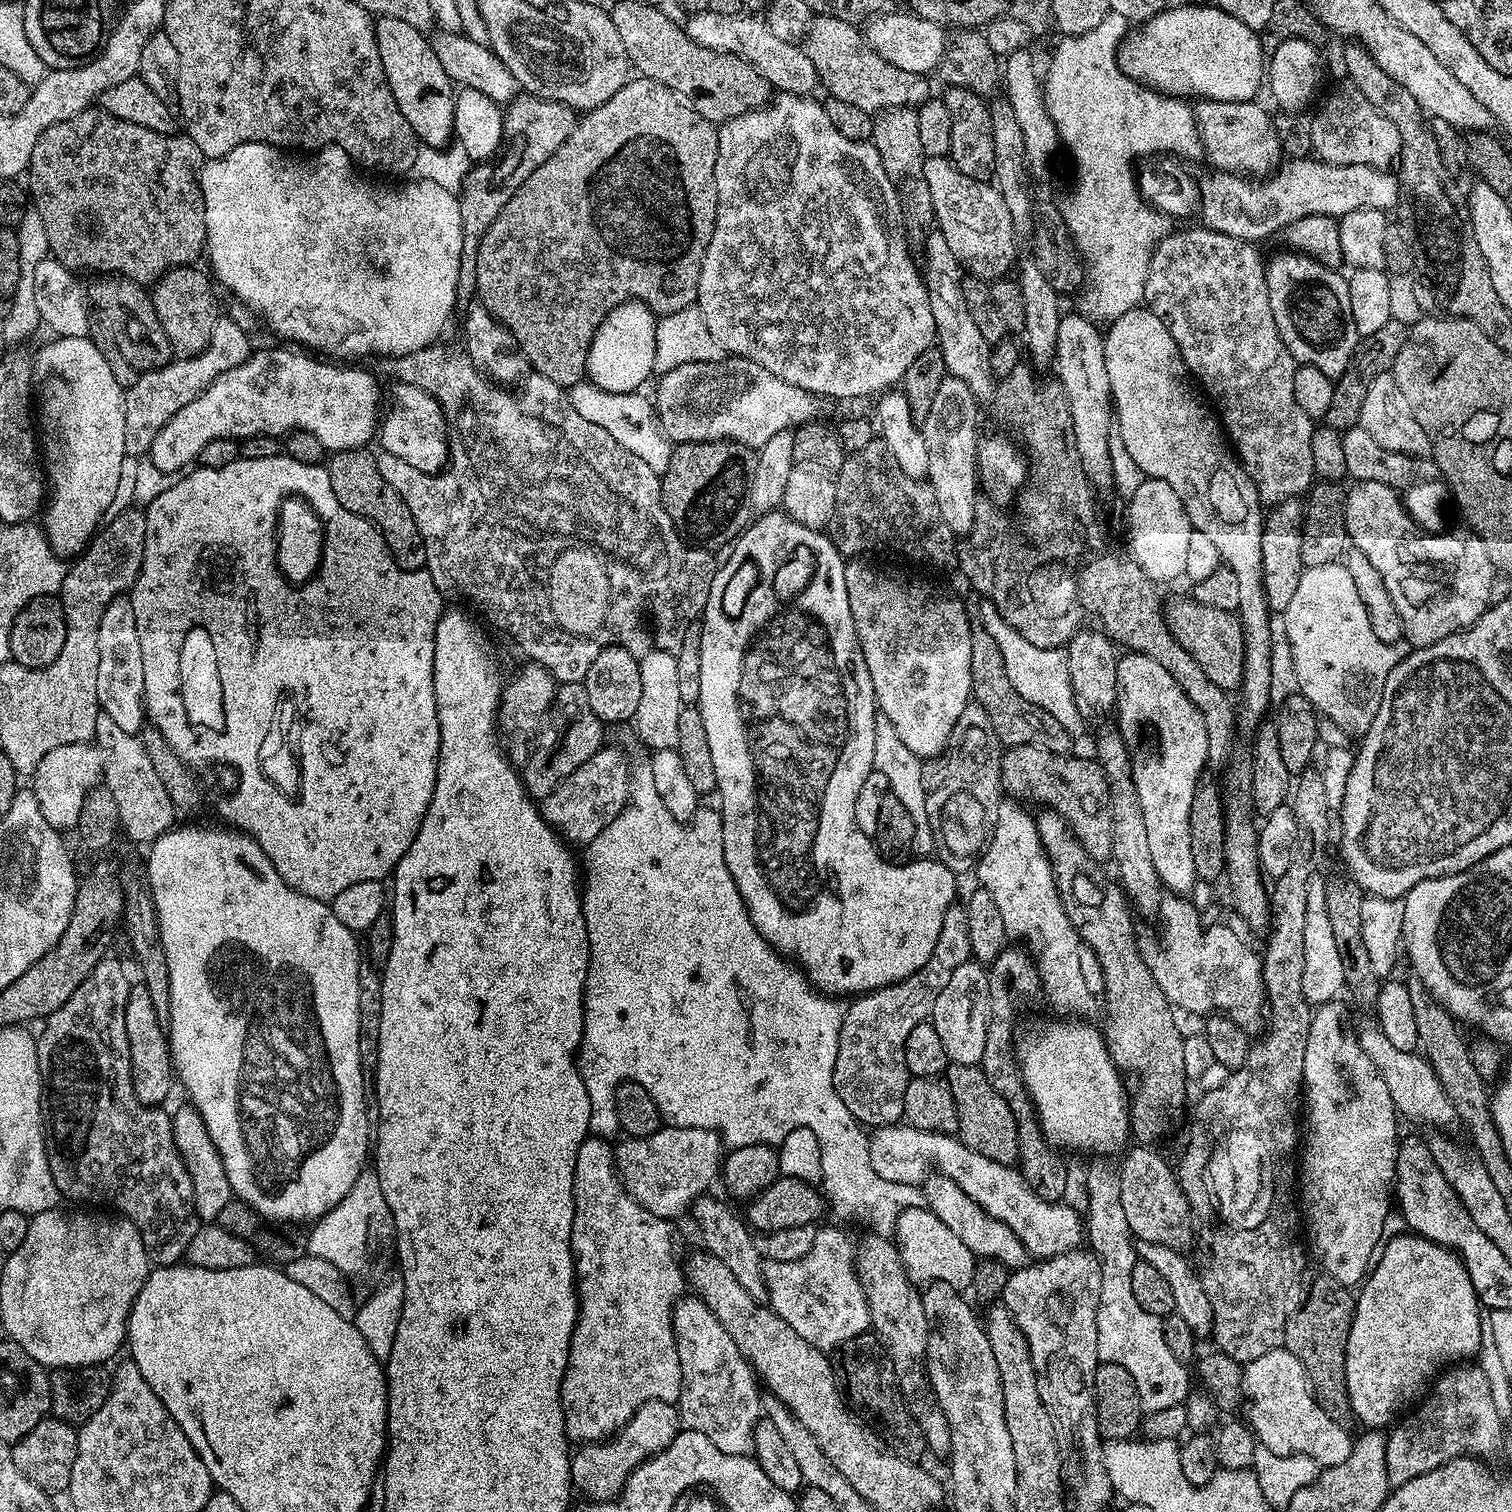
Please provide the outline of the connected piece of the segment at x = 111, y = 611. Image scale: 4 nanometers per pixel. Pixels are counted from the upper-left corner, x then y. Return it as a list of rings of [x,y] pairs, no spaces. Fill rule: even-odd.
[[[127,595],[116,596],[102,614],[102,626],[98,626],[98,702],[101,713],[127,732],[139,733],[144,721],[144,656],[145,648],[138,642],[138,626],[134,618],[134,606]]]

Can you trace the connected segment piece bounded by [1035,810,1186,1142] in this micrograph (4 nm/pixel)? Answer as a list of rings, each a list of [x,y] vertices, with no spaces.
[[[1051,810],[1041,811],[1041,816],[1037,815],[1035,817],[1036,829],[1040,835],[1040,841],[1044,847],[1044,853],[1048,855],[1048,860],[1052,864],[1052,873],[1056,875],[1056,889],[1060,892],[1060,901],[1062,906],[1066,910],[1066,914],[1070,918],[1070,922],[1074,926],[1076,933],[1080,935],[1081,941],[1090,950],[1094,950],[1094,954],[1098,958],[1098,962],[1102,966],[1102,974],[1104,975],[1104,990],[1102,993],[1102,1000],[1104,1000],[1104,1024],[1102,1023],[1102,1035],[1108,1045],[1108,1052],[1112,1055],[1112,1060],[1116,1063],[1117,1068],[1121,1070],[1127,1070],[1129,1068],[1132,1072],[1144,1072],[1144,1077],[1140,1080],[1140,1089],[1134,1092],[1134,1099],[1130,1104],[1130,1132],[1133,1137],[1136,1136],[1137,1141],[1140,1142],[1152,1142],[1155,1136],[1160,1136],[1168,1128],[1168,1123],[1172,1120],[1172,1108],[1176,1108],[1184,1100],[1184,1084],[1186,1084],[1186,1077],[1183,1070],[1183,1044],[1185,1037],[1180,1034],[1179,1030],[1176,1029],[1176,1020],[1172,1017],[1172,1012],[1174,1013],[1173,1005],[1168,1003],[1166,994],[1158,986],[1158,982],[1154,978],[1154,974],[1146,966],[1144,957],[1142,955],[1141,945],[1136,945],[1136,928],[1132,925],[1132,912],[1128,909],[1128,904],[1130,905],[1129,897],[1126,895],[1125,889],[1121,887],[1115,879],[1108,880],[1108,876],[1103,872],[1101,865],[1095,860],[1095,858],[1089,854],[1089,852],[1080,845],[1080,840],[1072,833],[1072,829],[1069,828],[1066,821],[1059,816],[1058,813]]]

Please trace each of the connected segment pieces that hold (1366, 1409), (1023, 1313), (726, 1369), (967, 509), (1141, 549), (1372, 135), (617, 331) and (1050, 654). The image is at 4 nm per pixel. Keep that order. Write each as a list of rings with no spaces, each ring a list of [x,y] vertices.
[[[1405,1234],[1387,1241],[1381,1261],[1371,1265],[1360,1290],[1360,1296],[1358,1292],[1354,1300],[1356,1309],[1346,1342],[1348,1397],[1353,1417],[1359,1423],[1361,1420],[1365,1429],[1384,1430],[1405,1411],[1407,1404],[1415,1405],[1445,1369],[1479,1353],[1486,1324],[1482,1314],[1480,1318],[1480,1297],[1470,1282],[1464,1261],[1453,1249],[1435,1244],[1425,1236]]]
[[[1079,1248],[1009,1271],[1004,1287],[1002,1304],[1008,1307],[1007,1315],[1026,1338],[1041,1393],[1045,1401],[1053,1405],[1056,1403],[1068,1416],[1091,1417],[1094,1412],[1096,1369],[1101,1365],[1096,1315],[1099,1310],[1102,1278],[1103,1268],[1098,1254],[1090,1248]]]
[[[695,1294],[681,1295],[672,1311],[672,1329],[674,1342],[678,1346],[678,1362],[680,1363],[680,1423],[687,1431],[706,1434],[718,1450],[726,1454],[747,1456],[752,1451],[754,1442],[754,1426],[762,1418],[762,1392],[758,1387],[758,1377],[752,1365],[744,1359],[738,1350],[734,1338],[726,1334],[722,1322],[714,1318],[714,1314]]]
[[[945,375],[942,386],[938,386],[938,394],[930,402],[930,414],[922,421],[922,431],[926,438],[926,451],[930,453],[930,466],[926,477],[934,490],[934,498],[938,498],[938,510],[942,510],[942,518],[946,526],[957,538],[963,538],[976,525],[976,505],[978,497],[978,473],[976,471],[976,450],[978,435],[976,436],[976,404],[978,397],[956,376]]]
[[[1146,478],[1127,501],[1128,548],[1132,559],[1154,580],[1163,586],[1167,580],[1181,579],[1186,570],[1186,553],[1190,534],[1194,531],[1190,518],[1182,506],[1182,498],[1170,490],[1165,480]]]
[[[1347,87],[1330,93],[1317,110],[1316,117],[1310,120],[1313,153],[1331,164],[1369,164],[1382,169],[1395,165],[1400,158],[1398,126],[1382,115],[1362,90]]]
[[[639,300],[620,304],[598,326],[588,355],[587,379],[602,390],[622,394],[637,391],[640,383],[653,375],[657,315]]]
[[[981,603],[982,622],[986,622],[986,630],[990,630],[990,638],[998,642],[998,650],[1002,650],[1002,658],[1006,662],[1006,674],[1010,674],[1010,682],[1014,682],[1014,690],[1026,698],[1026,702],[1034,702],[1042,706],[1062,727],[1075,733],[1076,727],[1082,723],[1082,717],[1076,705],[1076,695],[1070,682],[1070,670],[1068,669],[1067,655],[1059,648],[1039,648],[1030,646],[1022,634],[1013,630],[1006,621],[1001,618],[998,610],[993,604]]]

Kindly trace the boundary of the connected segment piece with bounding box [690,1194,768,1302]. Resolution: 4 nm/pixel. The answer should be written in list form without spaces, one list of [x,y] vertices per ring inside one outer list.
[[[712,1194],[699,1196],[690,1209],[690,1216],[696,1219],[696,1228],[700,1231],[700,1236],[704,1239],[703,1247],[708,1254],[718,1258],[725,1263],[734,1278],[738,1278],[738,1283],[746,1289],[746,1294],[750,1294],[754,1299],[761,1302],[767,1301],[768,1287],[764,1281],[765,1261],[761,1259],[755,1245],[756,1236],[753,1229],[736,1214],[731,1208],[731,1203],[723,1204],[720,1200],[715,1200]]]

